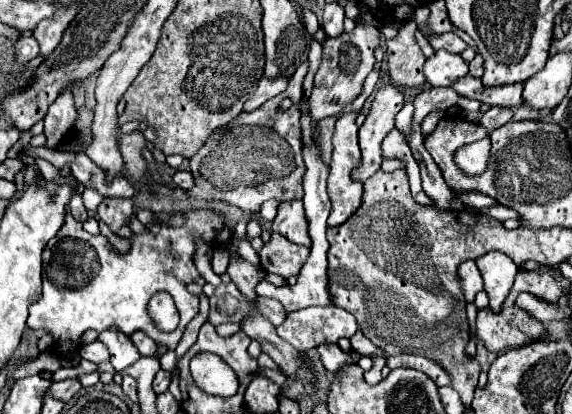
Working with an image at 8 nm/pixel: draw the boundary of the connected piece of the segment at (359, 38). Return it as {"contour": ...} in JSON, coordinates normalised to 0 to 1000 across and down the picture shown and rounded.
{"contour":[[[624,41],[624,60],[614,80],[600,75],[596,89],[568,94],[561,162],[551,181],[551,210],[547,210],[547,225],[540,234],[547,292],[561,292],[568,283],[593,278],[593,268],[631,225],[635,196],[656,157],[656,118],[663,114],[663,85],[666,80],[656,60],[635,56]]]}

